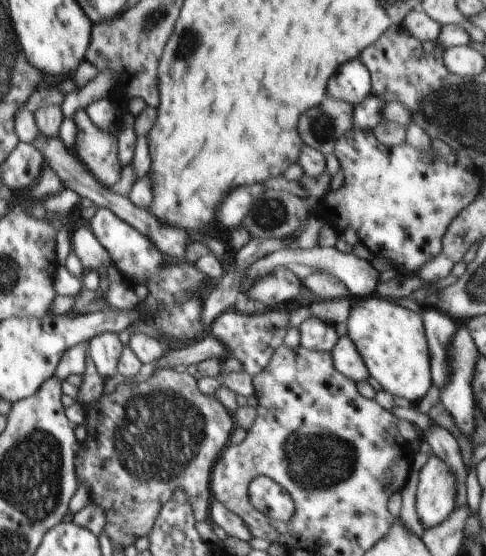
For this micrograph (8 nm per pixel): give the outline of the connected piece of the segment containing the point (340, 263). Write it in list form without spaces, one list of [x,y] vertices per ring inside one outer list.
[[[315,246],[311,249],[289,247],[282,250],[272,251],[265,257],[252,263],[245,271],[241,280],[240,292],[246,293],[251,290],[258,280],[266,277],[267,274],[279,270],[291,270],[299,279],[304,280],[307,276],[316,273],[326,273],[339,278],[352,293],[352,298],[364,299],[377,294],[379,285],[379,272],[370,261],[357,257],[353,252],[343,253],[335,247]]]

